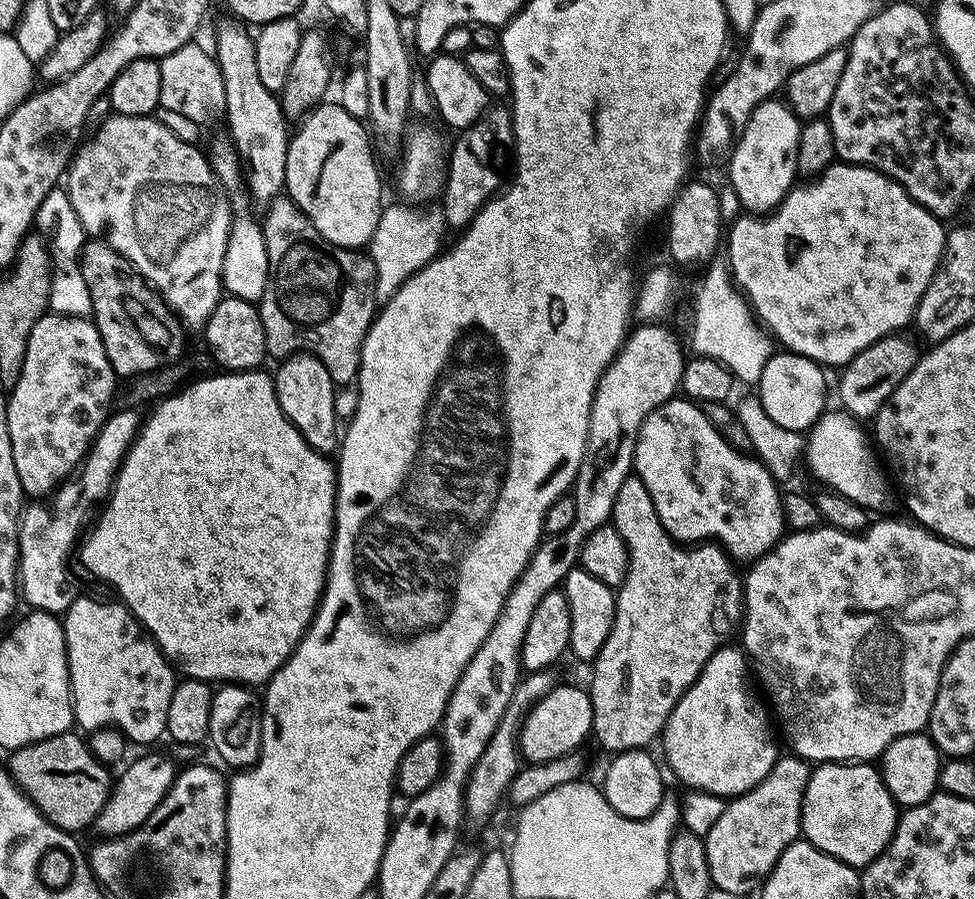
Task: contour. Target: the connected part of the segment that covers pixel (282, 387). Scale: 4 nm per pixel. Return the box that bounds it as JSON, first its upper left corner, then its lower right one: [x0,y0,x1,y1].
[274,354,342,453]

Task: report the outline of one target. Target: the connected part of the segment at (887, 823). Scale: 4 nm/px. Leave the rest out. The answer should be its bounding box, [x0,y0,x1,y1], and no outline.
[802,763,901,870]

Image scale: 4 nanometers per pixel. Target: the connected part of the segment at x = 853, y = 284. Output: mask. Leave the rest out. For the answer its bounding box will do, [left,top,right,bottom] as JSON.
[746,162,948,370]

